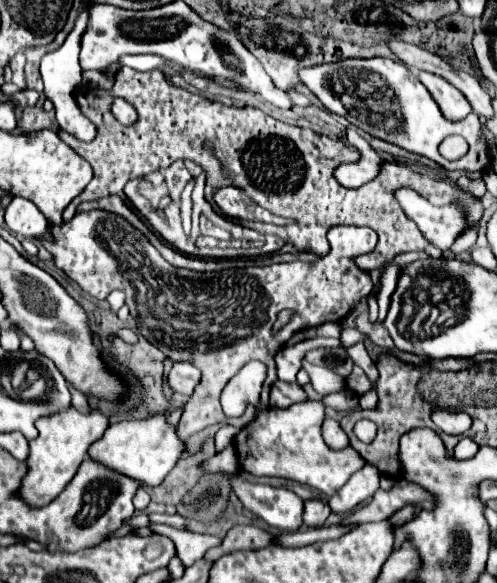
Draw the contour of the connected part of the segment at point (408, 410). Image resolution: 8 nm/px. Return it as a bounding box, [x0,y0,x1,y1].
[340,352,464,478]

